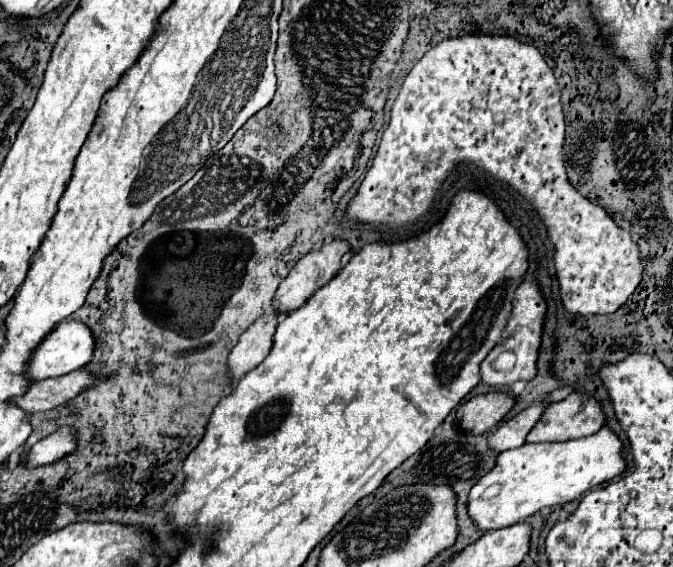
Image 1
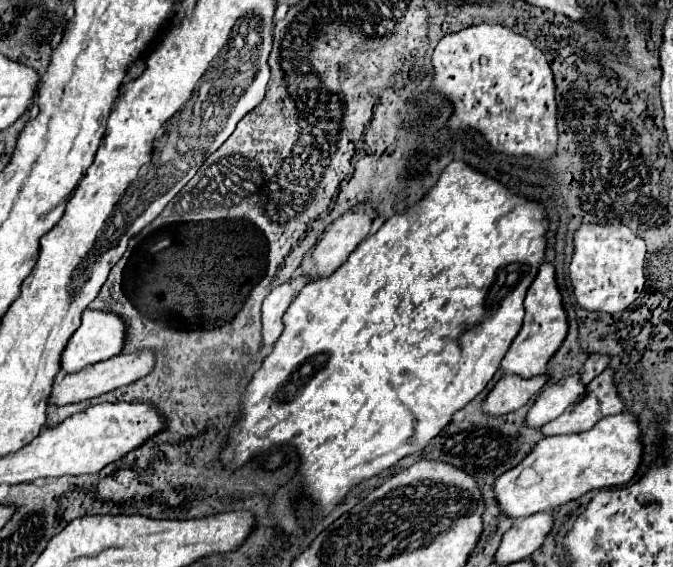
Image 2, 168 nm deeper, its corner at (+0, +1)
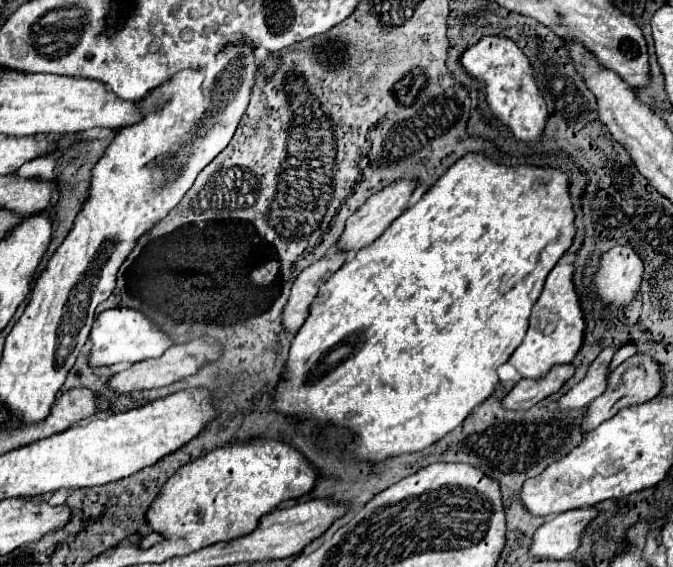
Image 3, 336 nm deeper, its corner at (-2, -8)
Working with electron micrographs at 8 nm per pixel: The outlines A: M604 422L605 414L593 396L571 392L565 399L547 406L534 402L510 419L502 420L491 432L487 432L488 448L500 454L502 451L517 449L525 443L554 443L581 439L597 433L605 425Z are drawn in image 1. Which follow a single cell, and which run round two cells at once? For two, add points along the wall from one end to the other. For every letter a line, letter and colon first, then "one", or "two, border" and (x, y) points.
A: two, border (545, 406), (543, 413), (528, 431), (525, 442)

